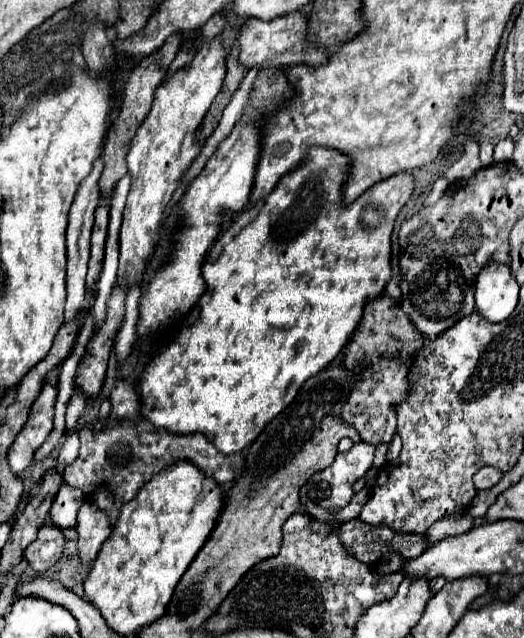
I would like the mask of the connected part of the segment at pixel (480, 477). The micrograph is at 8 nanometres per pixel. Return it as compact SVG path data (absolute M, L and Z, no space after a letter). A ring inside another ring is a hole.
M481 468L479 472L475 472L475 478L473 478L473 482L475 482L475 488L477 490L483 490L483 488L491 488L493 484L497 484L497 480L501 480L501 472L499 470L495 470L495 468Z

